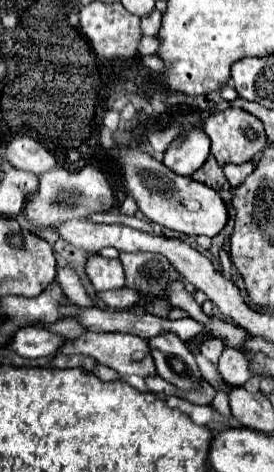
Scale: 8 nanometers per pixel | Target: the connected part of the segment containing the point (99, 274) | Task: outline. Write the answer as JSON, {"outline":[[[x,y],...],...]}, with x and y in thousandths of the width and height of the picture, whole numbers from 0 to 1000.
{"outline":[[[332,540],[318,553],[318,583],[354,617],[442,612],[456,604],[456,574],[434,549]]]}

